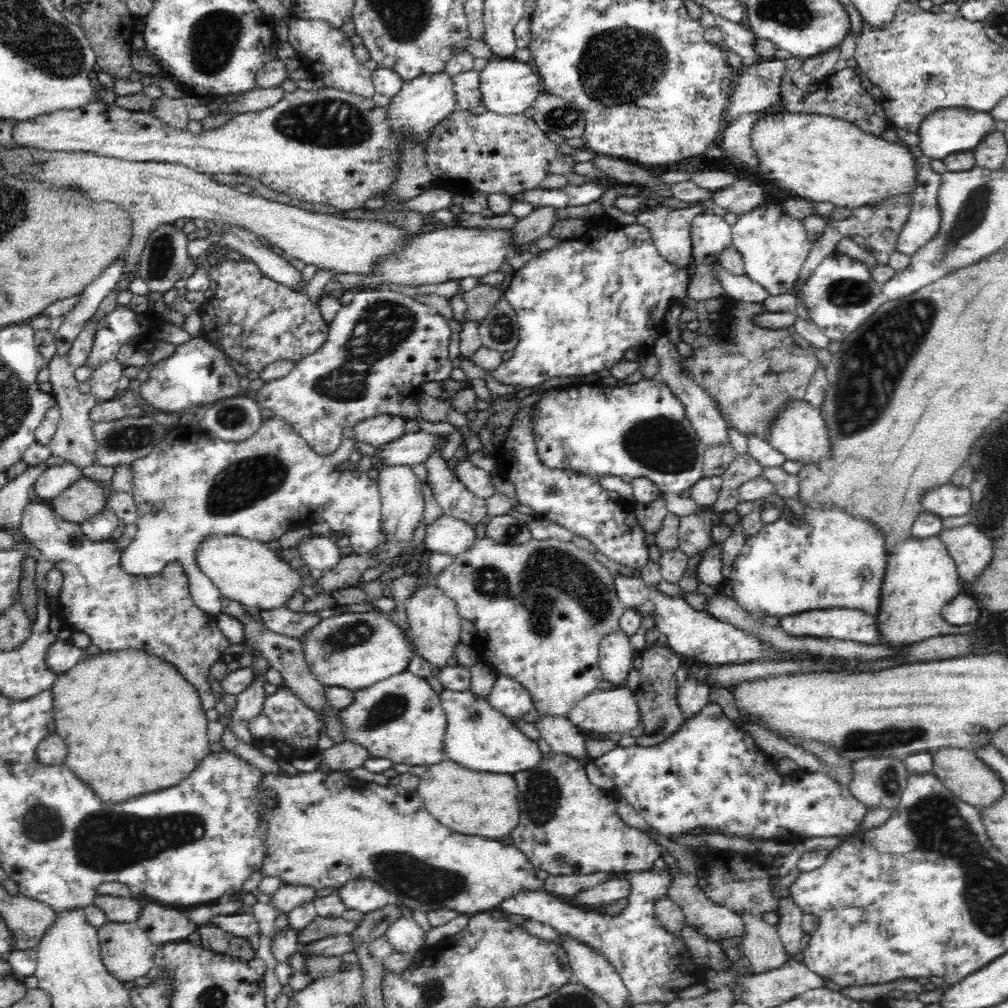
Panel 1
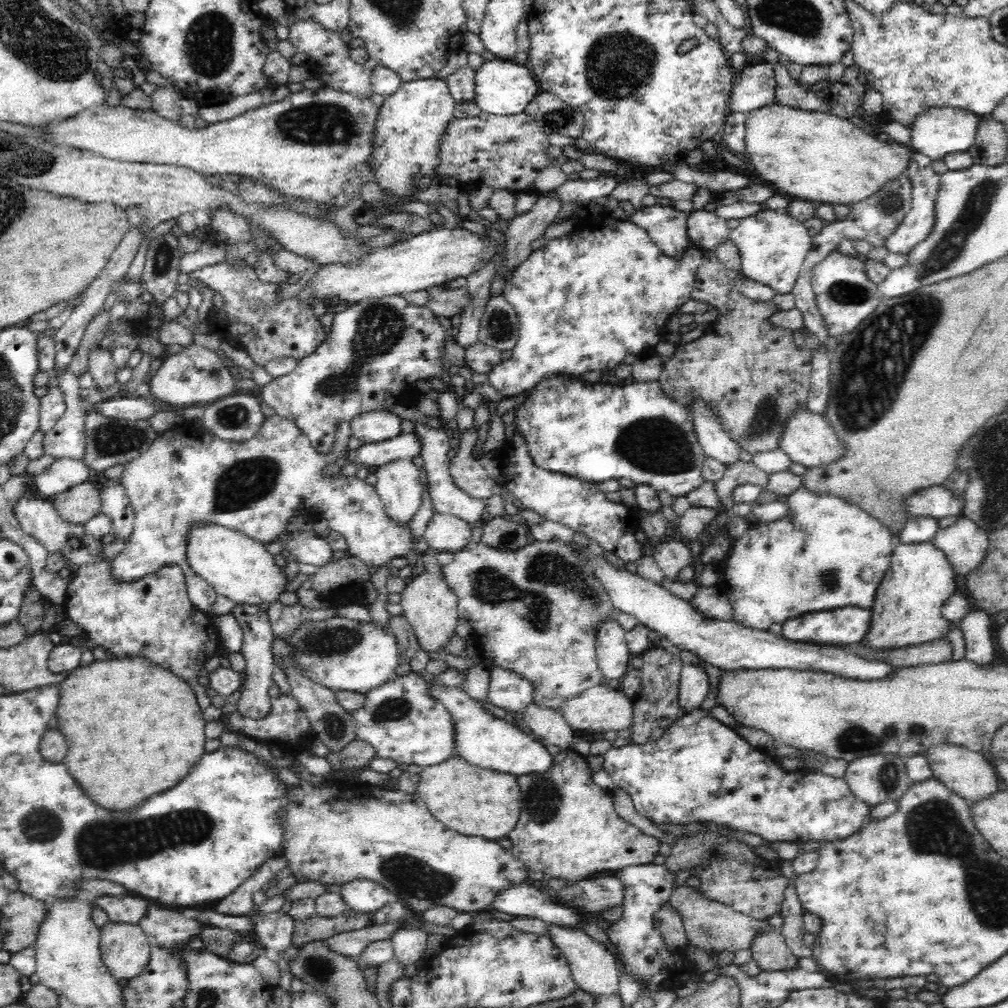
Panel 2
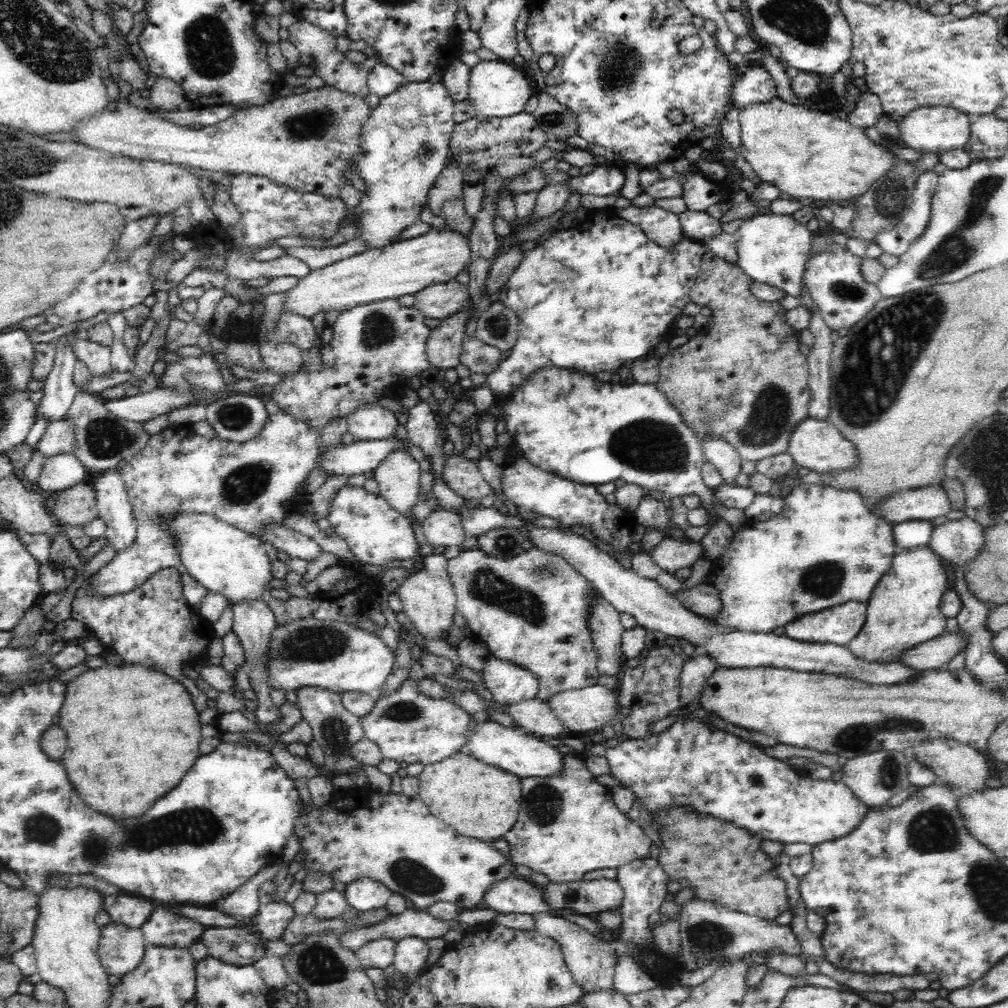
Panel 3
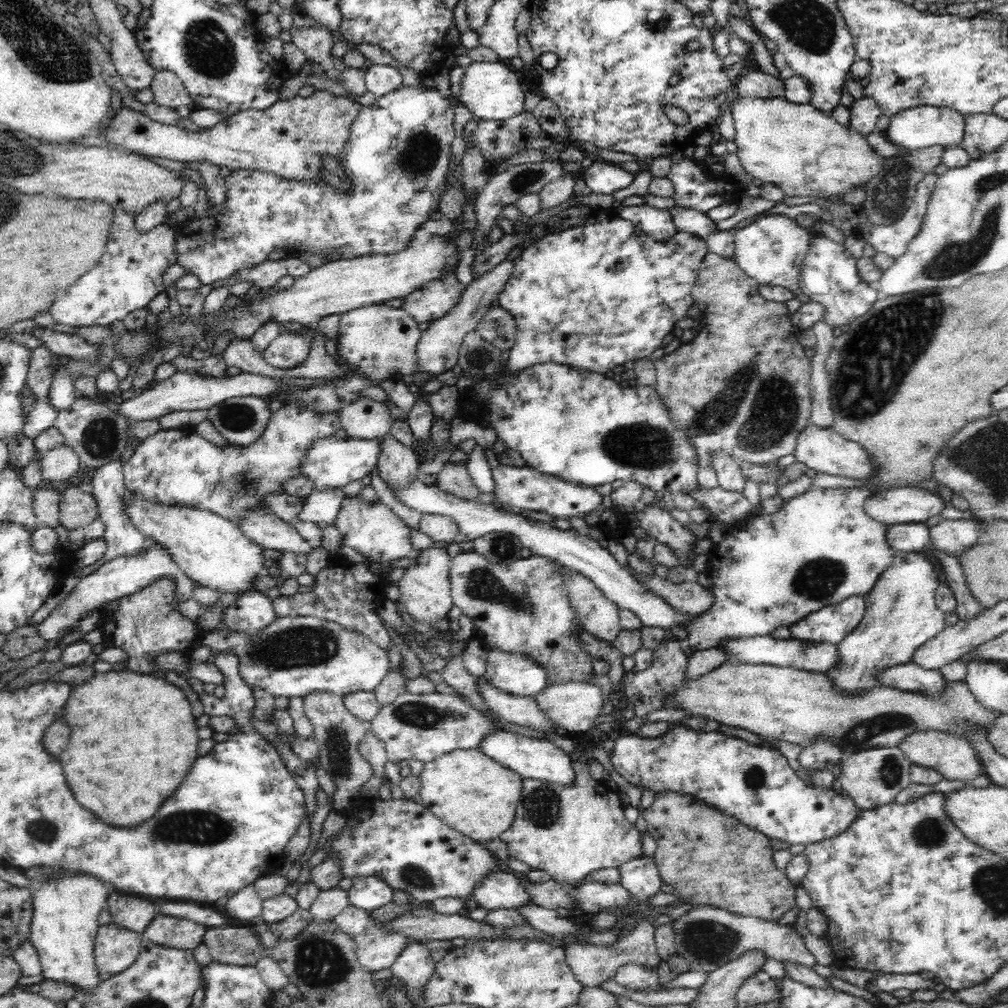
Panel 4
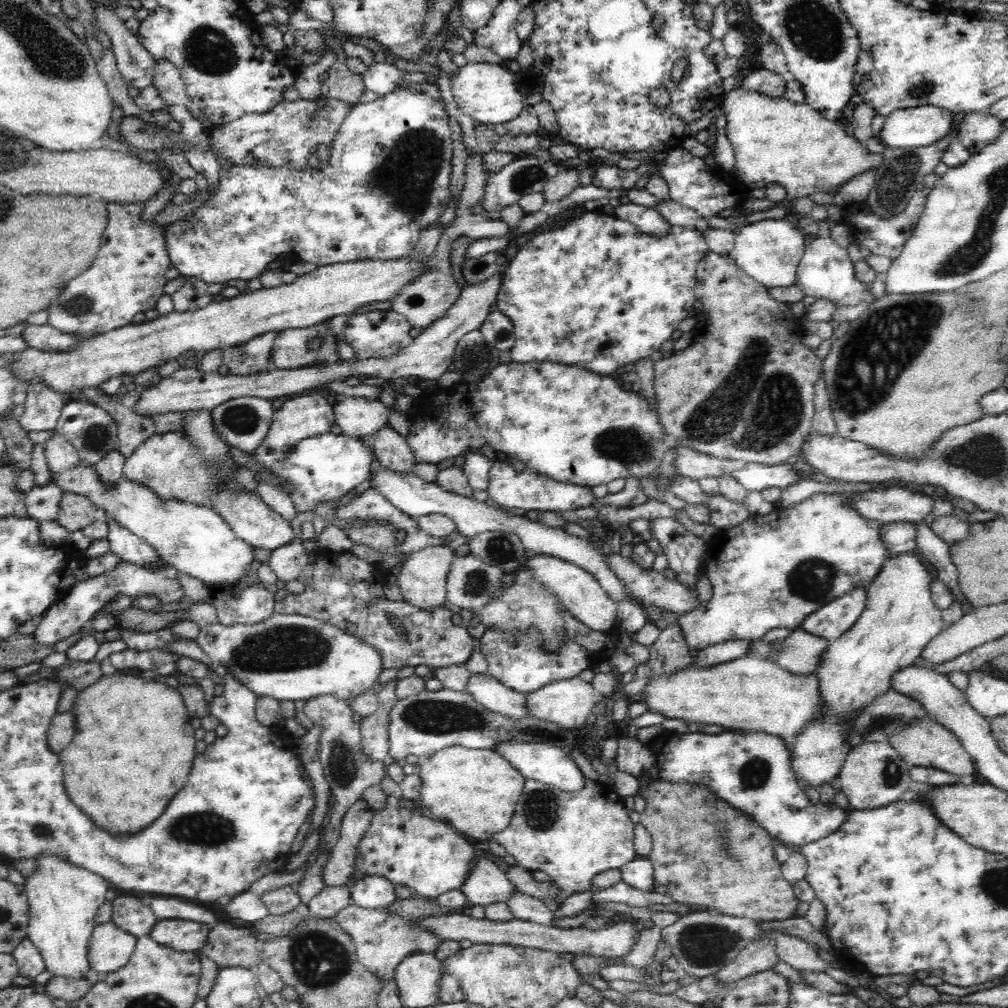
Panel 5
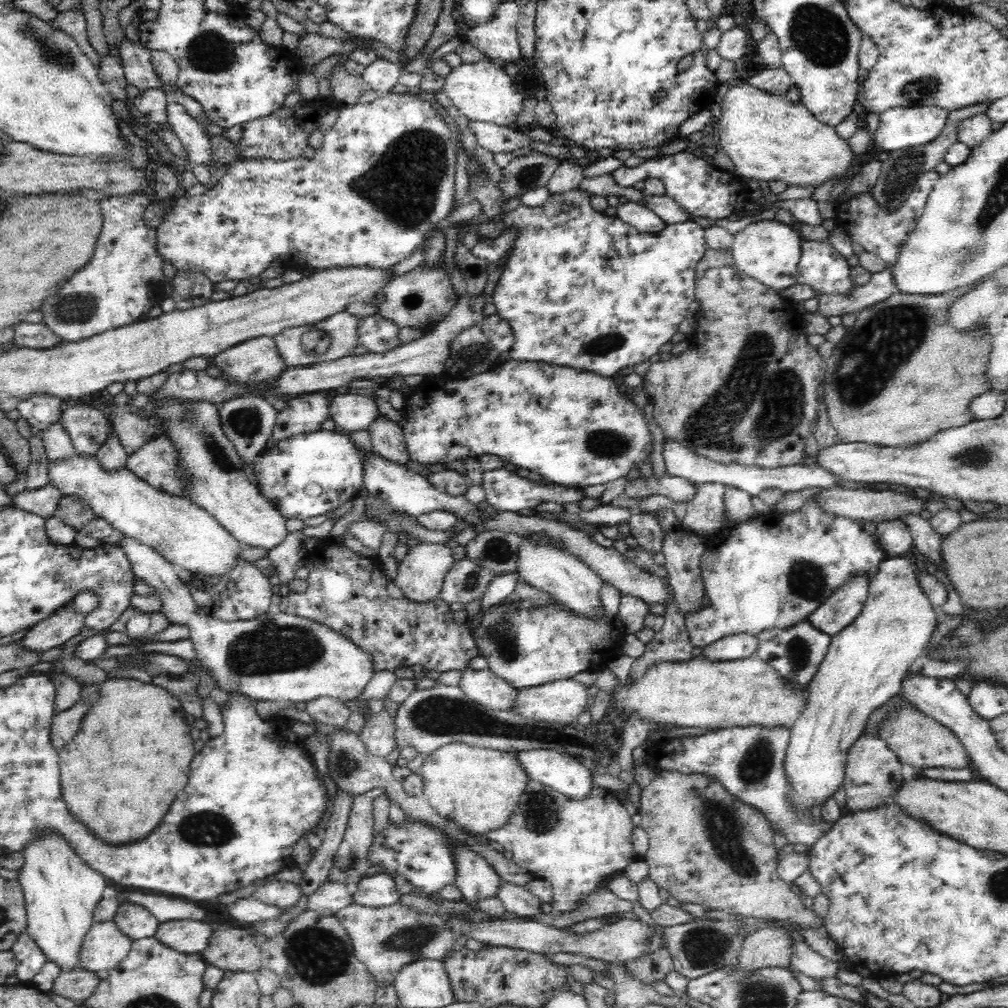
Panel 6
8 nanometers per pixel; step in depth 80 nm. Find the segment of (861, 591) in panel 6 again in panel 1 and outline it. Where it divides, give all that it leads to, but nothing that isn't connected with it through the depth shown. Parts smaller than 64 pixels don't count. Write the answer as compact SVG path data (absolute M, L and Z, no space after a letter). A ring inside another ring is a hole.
M841 608L808 611L781 618L781 627L792 636L836 638L879 644L876 617L862 610Z

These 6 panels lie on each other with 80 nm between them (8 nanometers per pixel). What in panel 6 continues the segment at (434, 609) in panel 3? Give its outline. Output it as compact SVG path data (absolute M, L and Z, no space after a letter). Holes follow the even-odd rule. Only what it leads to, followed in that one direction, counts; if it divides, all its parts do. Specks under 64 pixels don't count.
M420 543L408 550L397 566L395 583L412 602L430 602L440 596L445 574L455 563L446 544Z

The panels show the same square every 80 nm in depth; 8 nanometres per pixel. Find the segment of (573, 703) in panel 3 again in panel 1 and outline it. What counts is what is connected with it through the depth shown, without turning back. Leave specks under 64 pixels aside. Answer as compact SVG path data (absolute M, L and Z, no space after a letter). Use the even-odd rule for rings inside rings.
M617 686L615 689L594 689L590 691L580 702L569 710L569 720L578 729L590 730L590 732L600 732L600 734L610 734L618 732L620 735L629 734L640 726L640 711L638 711L638 700L634 697L634 692L627 686Z

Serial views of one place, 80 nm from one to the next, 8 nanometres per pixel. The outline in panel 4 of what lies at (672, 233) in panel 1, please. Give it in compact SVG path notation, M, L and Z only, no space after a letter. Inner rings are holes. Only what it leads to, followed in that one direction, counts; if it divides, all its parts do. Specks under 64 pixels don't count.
M646 204L636 206L620 205L613 214L633 222L642 233L664 242L665 239L672 238L677 232L676 225L672 220L672 215L667 210L660 210Z

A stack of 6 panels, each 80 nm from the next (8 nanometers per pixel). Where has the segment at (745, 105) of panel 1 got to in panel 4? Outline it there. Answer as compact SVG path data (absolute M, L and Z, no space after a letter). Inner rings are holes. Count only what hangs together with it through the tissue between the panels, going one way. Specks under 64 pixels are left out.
M759 68L742 76L735 84L733 94L742 98L778 98L783 97L784 92L784 81Z

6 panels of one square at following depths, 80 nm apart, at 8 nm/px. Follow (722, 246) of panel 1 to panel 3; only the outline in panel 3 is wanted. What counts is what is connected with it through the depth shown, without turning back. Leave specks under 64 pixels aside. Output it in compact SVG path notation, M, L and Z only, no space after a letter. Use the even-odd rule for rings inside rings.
M686 210L678 214L682 232L685 236L696 242L708 245L708 242L722 234L722 222L713 218L707 211Z

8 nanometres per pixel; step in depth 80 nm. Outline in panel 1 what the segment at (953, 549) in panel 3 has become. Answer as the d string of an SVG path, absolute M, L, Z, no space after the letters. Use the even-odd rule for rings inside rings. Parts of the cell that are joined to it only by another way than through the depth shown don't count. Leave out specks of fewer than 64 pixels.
M971 522L953 529L942 529L938 537L946 545L962 582L971 584L992 558L992 538Z

